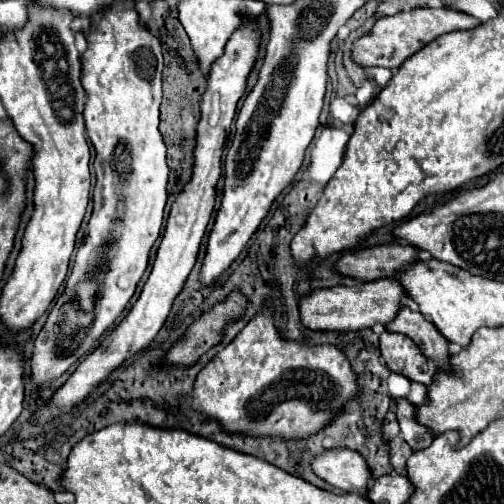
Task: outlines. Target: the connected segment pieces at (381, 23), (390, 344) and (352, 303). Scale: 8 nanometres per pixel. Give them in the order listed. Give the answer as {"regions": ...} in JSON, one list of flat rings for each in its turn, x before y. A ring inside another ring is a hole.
{"regions":[[[446,7,440,9,414,9,410,13,398,13,394,17,378,17,370,33,358,37,352,45,352,61,360,67,386,67,396,71,408,57,412,57,416,51,420,51,424,45,434,41,436,37,452,31,462,31,462,29,474,29,480,25,478,19,452,11]],[[384,331,380,335,380,353,390,371,422,385,428,385,428,381,432,381,438,371,436,363,428,361,418,345,400,333]],[[378,279,370,283,366,281,336,285,330,289,316,289,298,301,298,311,302,325,312,331,360,331,376,323,386,325,388,321,392,321,402,307,402,299,404,289,396,283,396,279]]]}

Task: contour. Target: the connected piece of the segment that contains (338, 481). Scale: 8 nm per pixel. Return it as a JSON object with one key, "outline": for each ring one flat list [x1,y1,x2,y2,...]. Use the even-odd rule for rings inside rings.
{"outline":[[350,449,322,451,312,457,310,467,322,481,342,491,352,491,354,487,366,491,370,485,370,469,364,457]]}

